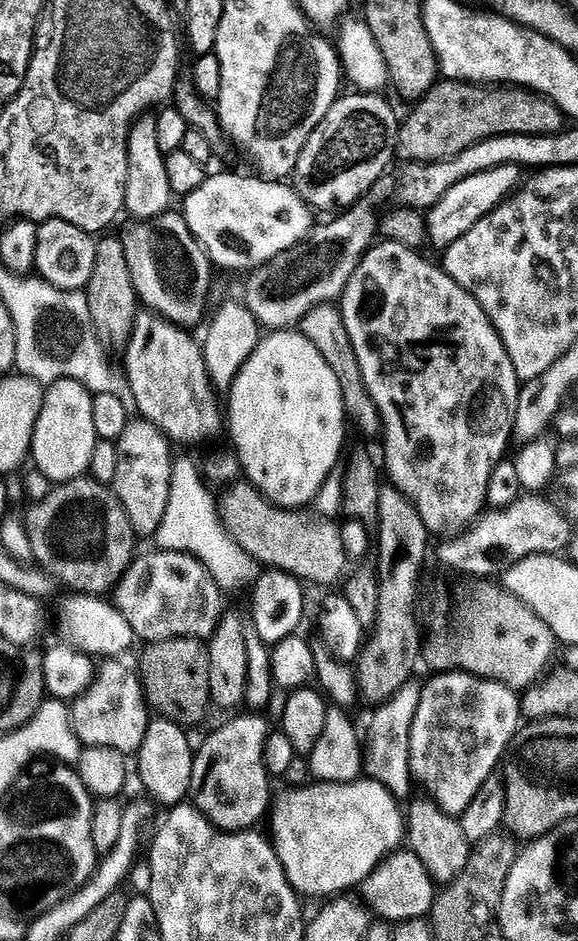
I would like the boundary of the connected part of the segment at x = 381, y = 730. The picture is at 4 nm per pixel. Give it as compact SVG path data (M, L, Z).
M411 680L403 686L400 697L389 701L387 704L379 707L380 712L376 713L370 722L368 728L368 736L366 732L366 739L364 742L365 749L365 773L371 780L378 781L379 784L386 785L387 789L393 794L397 801L405 801L404 798L409 799L410 786L412 787L411 768L410 768L410 730L413 726L413 718L416 713L417 700L420 697L421 685L417 681Z

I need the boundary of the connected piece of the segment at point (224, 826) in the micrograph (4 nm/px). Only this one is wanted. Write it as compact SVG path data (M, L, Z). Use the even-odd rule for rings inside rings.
M256 712L247 715L234 718L216 729L201 747L200 745L197 747L194 754L189 797L216 828L227 833L253 829L260 818L269 813L274 798L274 792L270 790L272 778L265 766L265 746L270 735L269 721Z

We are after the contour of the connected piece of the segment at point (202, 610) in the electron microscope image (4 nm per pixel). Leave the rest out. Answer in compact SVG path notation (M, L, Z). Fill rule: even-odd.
M154 550L143 556L139 555L128 568L123 579L116 585L112 602L128 620L135 637L146 644L176 639L193 639L201 642L211 639L220 621L226 614L224 592L216 585L203 564L187 553L178 551Z

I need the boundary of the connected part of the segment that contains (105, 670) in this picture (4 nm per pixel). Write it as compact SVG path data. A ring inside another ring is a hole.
M105 659L95 669L92 685L81 696L76 697L70 704L72 729L76 731L81 745L92 747L109 747L123 754L139 753L142 738L146 738L146 730L150 723L150 705L144 697L144 683L135 671L132 672L124 665L123 659Z

